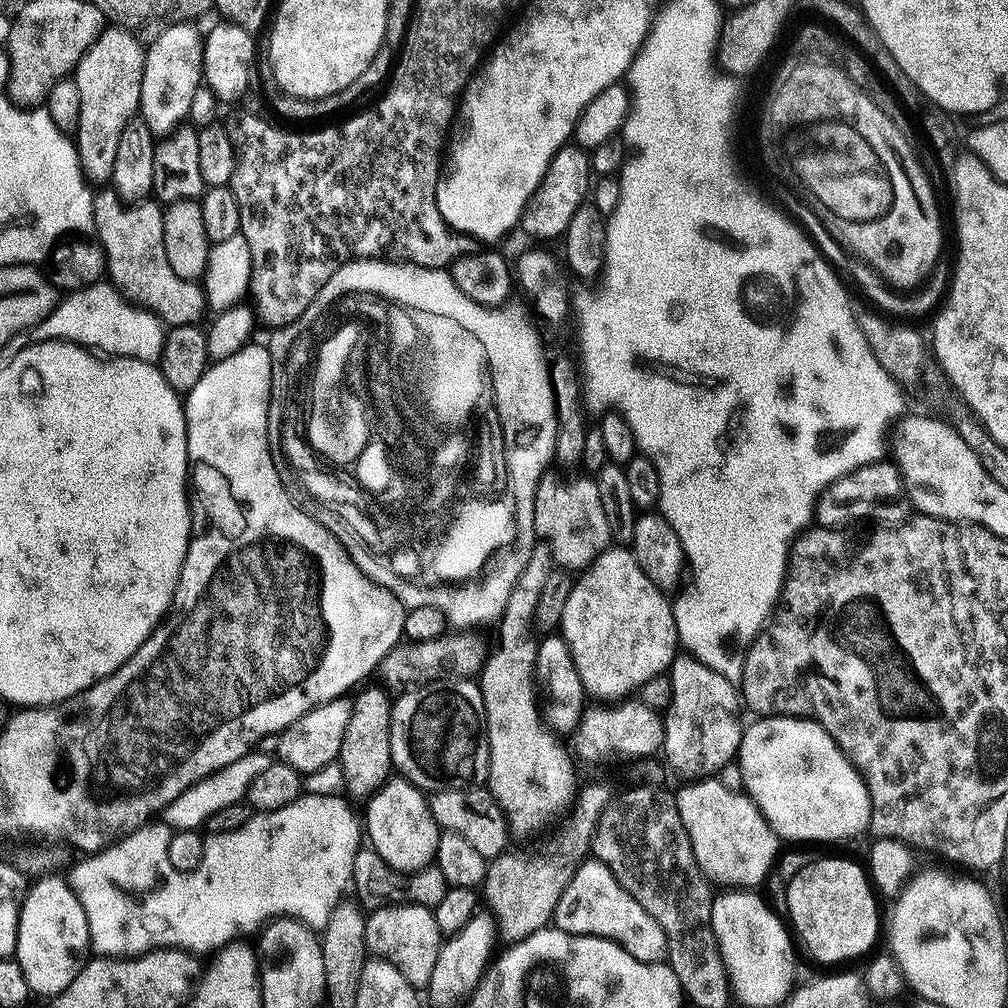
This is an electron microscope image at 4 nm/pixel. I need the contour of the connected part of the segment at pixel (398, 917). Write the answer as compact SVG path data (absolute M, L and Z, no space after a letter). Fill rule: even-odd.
M387 904L384 908L374 908L366 916L366 946L369 953L377 960L390 962L410 986L417 990L424 990L427 984L433 983L434 962L438 962L440 945L442 943L442 934L438 930L435 911L431 907L423 904Z

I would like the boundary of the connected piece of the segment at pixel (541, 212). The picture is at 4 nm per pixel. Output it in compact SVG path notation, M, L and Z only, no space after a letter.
M569 142L557 150L554 158L546 166L546 174L538 182L534 194L526 202L524 212L520 215L519 231L533 236L536 240L552 240L563 237L564 231L570 226L570 218L574 218L574 210L589 199L590 185L594 173L589 153L579 148L574 142Z

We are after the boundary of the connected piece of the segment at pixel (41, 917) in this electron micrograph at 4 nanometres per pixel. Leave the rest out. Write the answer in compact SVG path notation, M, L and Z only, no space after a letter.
M26 895L21 900L26 908L26 940L16 940L14 959L24 972L31 993L51 998L66 988L84 967L89 952L89 923L78 900L30 900Z

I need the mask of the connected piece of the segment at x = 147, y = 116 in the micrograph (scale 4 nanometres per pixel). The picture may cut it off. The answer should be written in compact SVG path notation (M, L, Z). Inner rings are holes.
M195 23L167 28L147 45L140 91L139 119L152 131L153 137L168 136L188 120L190 102L202 87L204 78L204 36Z

